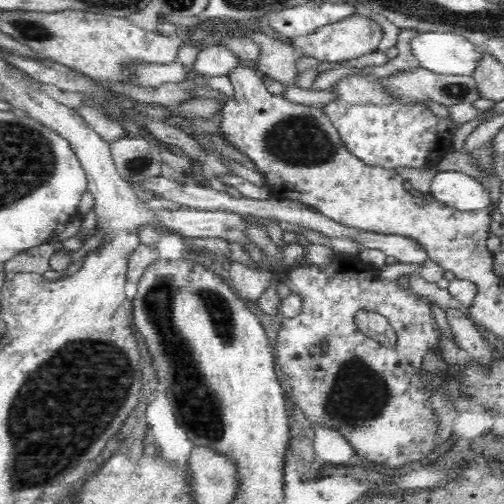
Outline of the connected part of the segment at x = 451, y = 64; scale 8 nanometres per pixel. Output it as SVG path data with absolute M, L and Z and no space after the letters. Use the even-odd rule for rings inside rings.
M418 32L410 45L420 67L442 75L473 77L483 58L477 45L453 32Z

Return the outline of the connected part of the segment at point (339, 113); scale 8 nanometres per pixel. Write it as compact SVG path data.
M360 72L338 80L330 89L336 98L321 109L330 117L346 148L366 164L423 169L435 165L440 155L452 148L452 138L460 126L450 116L441 118L424 104L392 98L378 78Z

